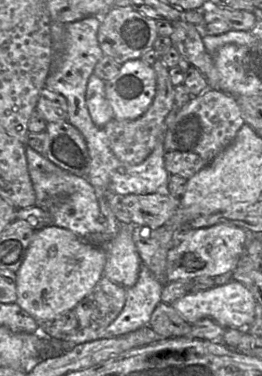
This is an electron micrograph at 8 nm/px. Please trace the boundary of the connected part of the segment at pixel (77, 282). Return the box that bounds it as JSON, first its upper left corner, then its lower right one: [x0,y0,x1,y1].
[16,225,106,324]

